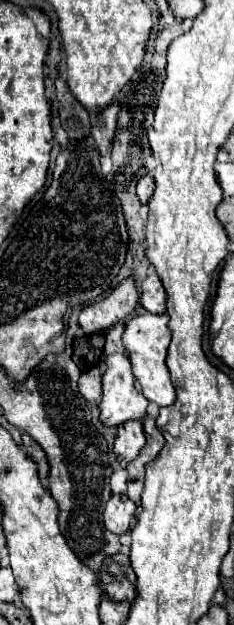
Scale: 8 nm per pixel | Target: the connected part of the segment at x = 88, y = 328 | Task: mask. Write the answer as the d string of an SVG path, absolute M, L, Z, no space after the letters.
M132 276L124 278L108 298L90 304L80 312L80 326L84 334L94 334L112 328L116 322L120 322L136 308L138 300L140 296L138 296L136 278Z

